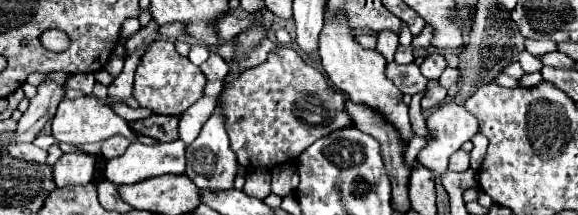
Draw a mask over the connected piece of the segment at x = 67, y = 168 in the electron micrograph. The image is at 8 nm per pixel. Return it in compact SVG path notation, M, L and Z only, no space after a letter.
M63 153L53 165L53 181L59 189L69 185L87 185L95 177L95 155Z

